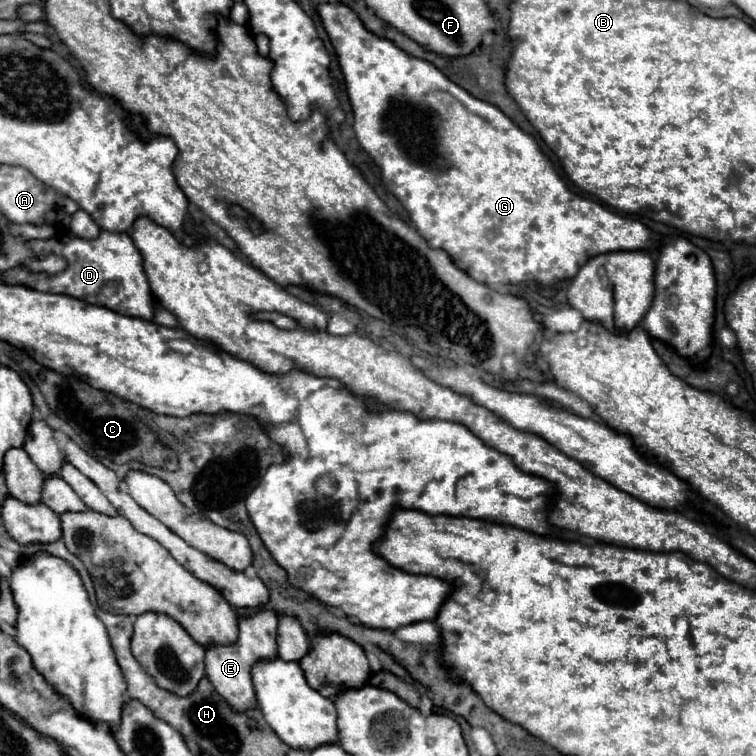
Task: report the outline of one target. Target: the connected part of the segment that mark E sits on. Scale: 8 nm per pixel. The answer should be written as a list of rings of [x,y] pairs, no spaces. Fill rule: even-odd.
[[[260,610],[256,616],[242,618],[238,628],[240,628],[240,636],[238,636],[236,644],[212,646],[206,650],[206,676],[210,678],[216,692],[230,704],[230,708],[234,712],[248,712],[248,708],[256,708],[252,666],[262,658],[274,660],[278,656],[278,652],[276,652],[278,618],[276,618],[276,614],[272,614],[268,610]]]

